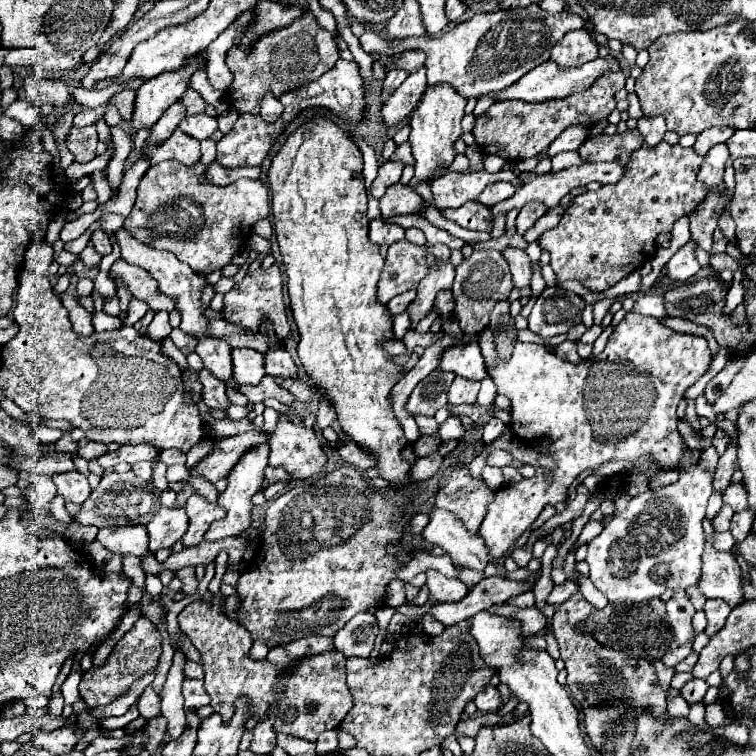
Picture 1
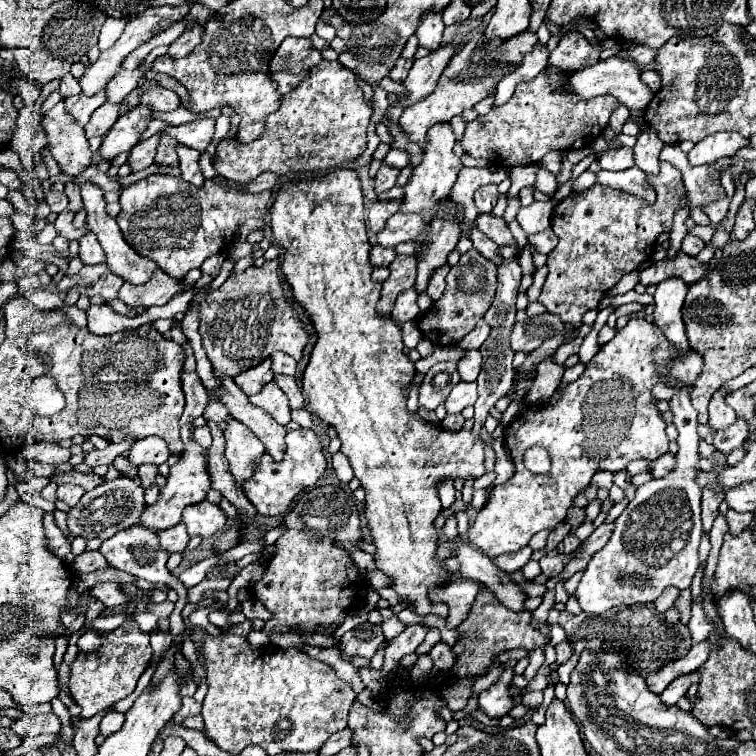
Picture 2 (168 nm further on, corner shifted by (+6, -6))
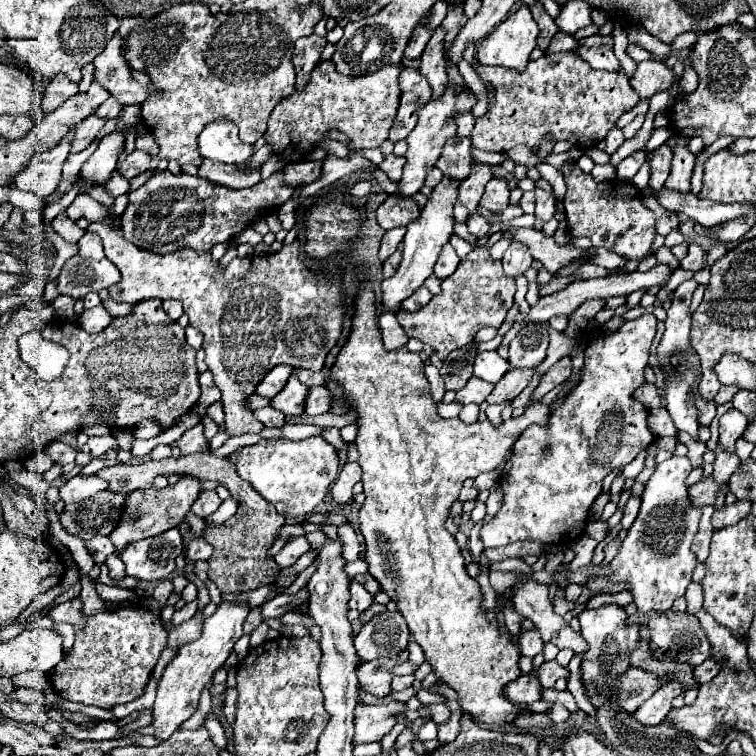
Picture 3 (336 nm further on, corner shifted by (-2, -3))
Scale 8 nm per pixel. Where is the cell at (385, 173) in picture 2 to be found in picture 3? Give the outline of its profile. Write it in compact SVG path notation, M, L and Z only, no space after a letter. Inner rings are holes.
M388 155L382 163L380 163L380 169L388 175L390 181L400 181L400 175L402 175L402 169L404 169L404 161L406 157L396 157L396 155Z

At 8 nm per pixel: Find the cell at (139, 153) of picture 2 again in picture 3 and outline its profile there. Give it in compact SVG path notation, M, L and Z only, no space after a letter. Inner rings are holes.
M136 149L134 153L130 153L130 155L118 165L118 171L120 171L124 177L132 179L132 177L136 177L136 175L148 171L150 161L152 161L152 155L150 155L150 153Z

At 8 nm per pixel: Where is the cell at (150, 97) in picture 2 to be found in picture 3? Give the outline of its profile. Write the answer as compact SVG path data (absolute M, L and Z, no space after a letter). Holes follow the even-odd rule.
M120 33L108 41L104 51L94 59L94 75L122 105L142 105L160 91L156 85L142 85L130 75L130 67L122 57L122 43L124 39Z

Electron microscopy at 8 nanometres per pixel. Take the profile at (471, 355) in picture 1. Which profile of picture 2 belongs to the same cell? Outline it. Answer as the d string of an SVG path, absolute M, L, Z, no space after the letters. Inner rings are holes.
M468 350L466 356L458 362L458 372L464 382L476 382L482 370L482 356L478 350Z

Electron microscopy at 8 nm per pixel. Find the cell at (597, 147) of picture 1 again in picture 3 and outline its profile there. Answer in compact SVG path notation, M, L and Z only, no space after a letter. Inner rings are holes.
M636 151L636 153L628 155L626 159L622 159L622 161L618 163L618 167L616 167L618 179L620 179L620 181L630 181L630 179L638 173L638 169L642 167L644 161L646 161L646 153L644 153L644 151Z

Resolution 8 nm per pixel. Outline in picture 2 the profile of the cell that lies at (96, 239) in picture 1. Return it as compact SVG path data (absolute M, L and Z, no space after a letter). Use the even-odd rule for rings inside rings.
M88 232L88 234L84 234L80 238L80 254L78 254L78 258L84 264L102 264L102 262L106 262L104 250L100 248L100 242L96 240L94 232Z

